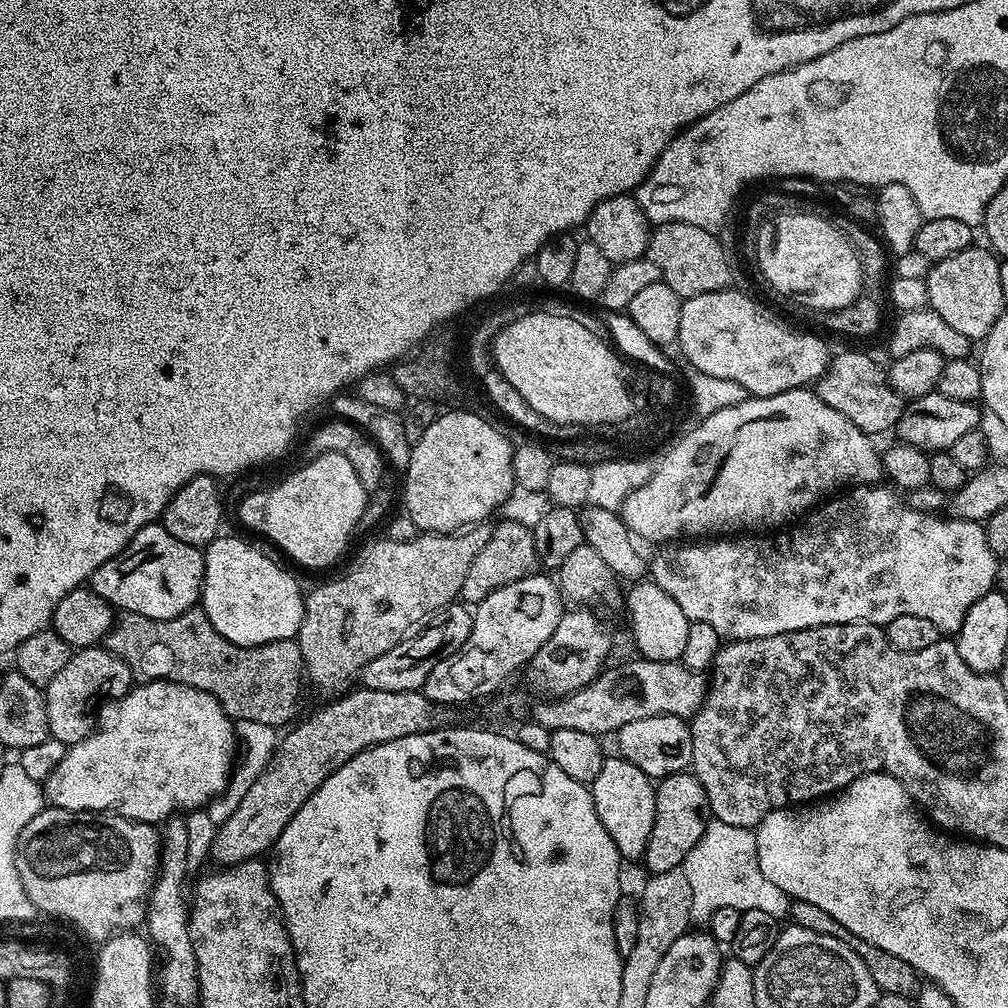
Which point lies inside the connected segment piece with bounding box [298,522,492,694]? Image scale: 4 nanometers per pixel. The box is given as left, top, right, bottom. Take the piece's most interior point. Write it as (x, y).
(397, 584)

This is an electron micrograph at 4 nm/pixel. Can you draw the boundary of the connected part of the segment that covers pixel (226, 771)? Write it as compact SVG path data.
M150 680L137 683L129 692L117 699L108 702L104 709L99 709L95 717L95 723L88 736L82 738L77 744L67 749L65 757L62 758L48 779L43 781L42 787L47 803L53 808L70 810L71 812L110 812L114 816L124 816L127 820L137 820L143 824L159 825L170 816L177 814L188 814L191 808L203 809L211 802L212 797L219 796L228 784L228 778L234 767L234 757L238 752L238 741L232 717L222 710L222 706L210 694L198 690L194 686L179 684L173 680Z

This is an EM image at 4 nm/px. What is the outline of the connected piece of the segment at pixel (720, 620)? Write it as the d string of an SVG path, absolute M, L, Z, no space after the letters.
M883 483L878 484L858 484L825 499L815 510L809 511L795 525L796 529L792 533L788 530L780 530L775 534L736 534L731 538L708 538L703 542L668 542L650 556L650 580L651 583L662 586L674 602L678 602L678 607L682 609L682 614L690 621L706 622L718 630L722 638L733 640L753 640L754 638L770 638L774 634L786 634L787 632L797 632L807 628L817 628L823 624L878 624L886 626L894 618L902 614L915 614L918 618L930 618L934 626L942 634L955 634L960 631L962 622L966 618L966 610L982 598L982 594L993 591L996 583L996 565L998 557L990 550L986 542L983 523L975 520L953 520L943 518L936 514L929 515L924 524L928 532L920 536L920 544L924 548L908 548L908 516L910 509L903 499L891 487Z

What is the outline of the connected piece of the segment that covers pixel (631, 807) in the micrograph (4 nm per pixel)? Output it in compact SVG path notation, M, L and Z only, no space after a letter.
M612 754L602 762L602 770L598 778L594 778L590 791L594 810L598 818L602 818L602 826L606 826L606 834L614 838L614 846L618 846L621 857L625 861L639 861L646 850L646 842L650 840L650 830L654 828L654 780L634 763L624 760L619 754Z

